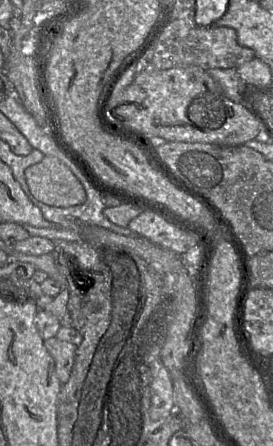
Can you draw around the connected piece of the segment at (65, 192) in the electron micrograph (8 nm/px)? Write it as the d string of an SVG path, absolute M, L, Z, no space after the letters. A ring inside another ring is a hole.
M45 155L25 172L25 179L33 197L53 207L66 208L86 201L82 184L59 159Z

